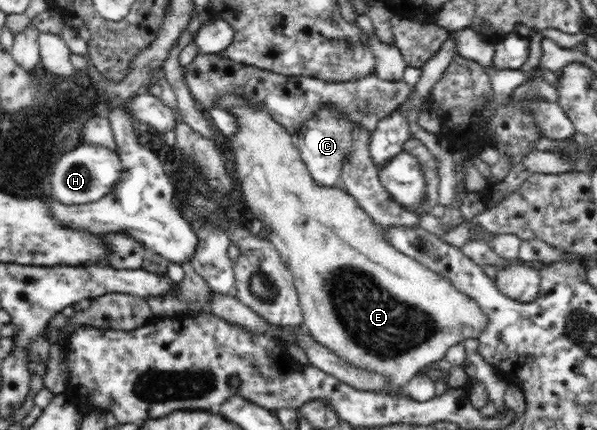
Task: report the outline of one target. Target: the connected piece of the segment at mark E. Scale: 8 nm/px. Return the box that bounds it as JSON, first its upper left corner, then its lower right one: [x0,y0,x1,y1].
[215,93,490,388]

